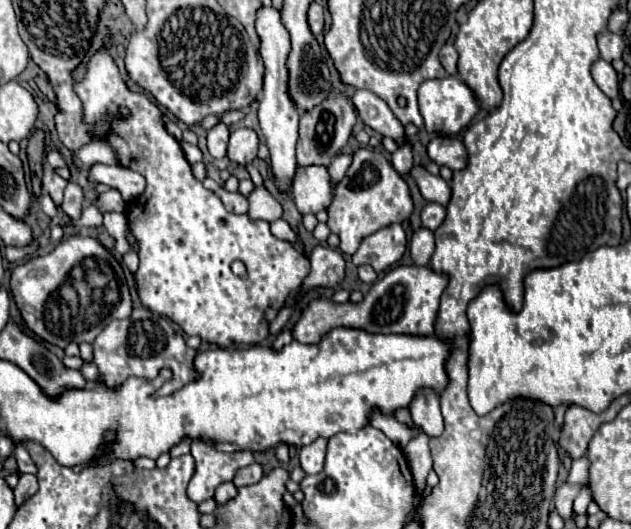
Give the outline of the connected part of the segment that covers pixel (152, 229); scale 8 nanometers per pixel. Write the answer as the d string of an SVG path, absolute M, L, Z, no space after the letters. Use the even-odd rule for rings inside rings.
M99 51L91 57L89 73L83 81L75 83L75 93L83 101L87 123L95 123L107 111L115 115L115 121L111 123L111 129L105 135L105 139L117 151L119 163L123 167L135 169L147 179L145 191L127 207L129 229L139 241L139 271L135 279L141 303L149 311L157 311L159 315L171 317L171 321L177 323L187 335L199 335L203 341L213 345L255 345L265 341L269 335L269 321L265 319L265 311L269 307L281 309L289 293L301 287L303 279L309 275L307 257L303 253L297 253L297 249L291 243L273 237L267 221L251 221L249 215L235 215L225 211L219 195L207 191L193 177L179 143L165 131L161 123L159 107L151 103L143 93L133 93L127 89L125 81L117 71L117 65L113 63L107 51ZM119 105L131 109L129 119L121 119L117 115ZM235 259L241 259L245 263L247 279L241 279L231 273L229 265Z

